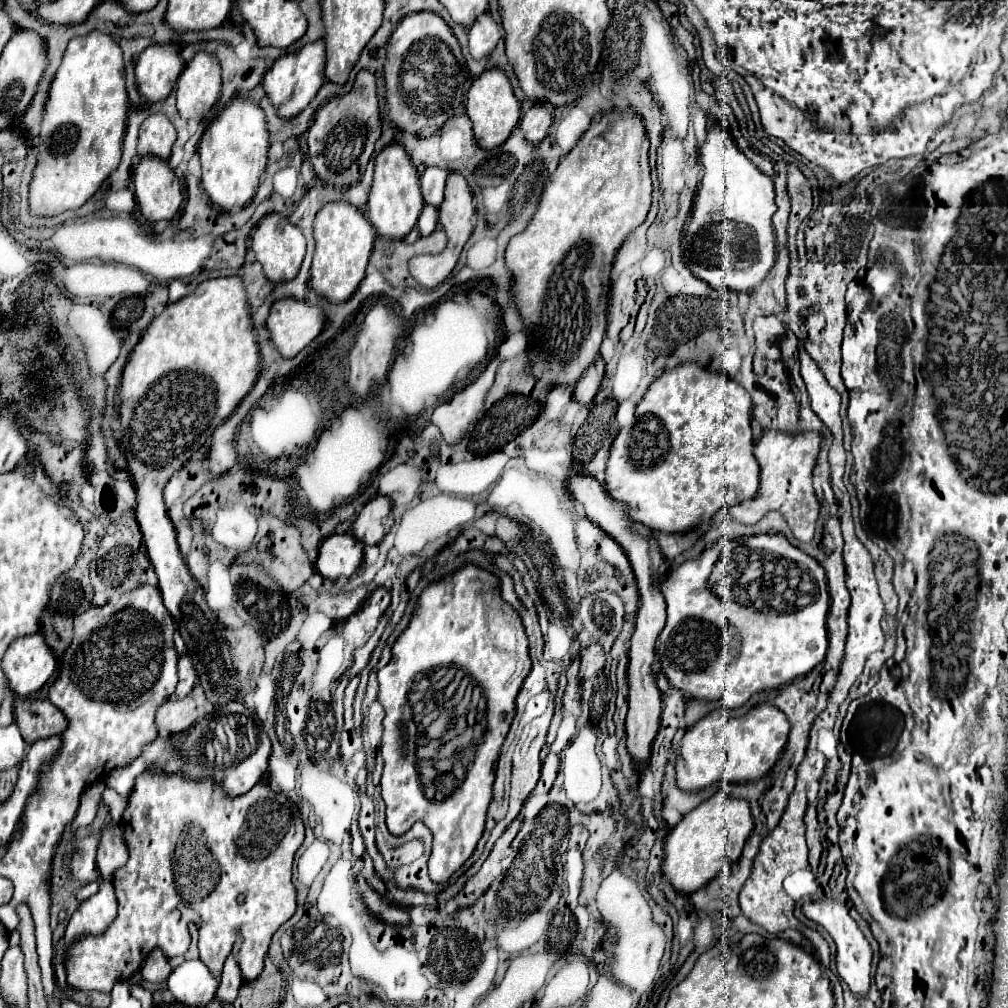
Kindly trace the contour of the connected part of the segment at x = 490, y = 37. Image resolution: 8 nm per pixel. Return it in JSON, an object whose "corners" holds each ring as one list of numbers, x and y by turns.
{"corners":[[481,14,475,24,469,28,469,50,475,60,489,56,501,38,499,26,493,22,491,14]]}

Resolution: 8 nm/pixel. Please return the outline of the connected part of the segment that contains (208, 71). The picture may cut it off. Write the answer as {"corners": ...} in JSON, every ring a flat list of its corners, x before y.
{"corners":[[199,52,177,80,177,110,185,120,203,120,219,100,221,66,213,54]]}

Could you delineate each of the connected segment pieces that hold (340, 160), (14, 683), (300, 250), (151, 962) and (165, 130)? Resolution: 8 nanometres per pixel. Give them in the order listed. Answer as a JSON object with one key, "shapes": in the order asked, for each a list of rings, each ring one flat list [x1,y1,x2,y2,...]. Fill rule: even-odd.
{"shapes":[[[361,70,357,74,353,90,345,96,331,98,323,108,319,108,315,120,311,122,309,158,315,168,315,174,321,180,333,184,335,188,351,186,363,176,379,134,381,134,381,122,379,122,379,102,375,94,375,76,367,70]],[[41,634,17,638,3,656,3,672,9,688,23,698,41,690,55,670,57,660]],[[267,214,265,218,261,218,261,222,257,224,253,232,251,250,255,252,255,258,261,262,265,276,273,284,287,282,287,280,293,280,301,268,301,262,305,256,305,236,301,234,301,230,295,224,283,222,279,214]],[[153,950,149,954,149,958,145,960,143,968,141,968,141,978,147,980,147,982,165,982,167,976,171,974,171,966,169,966,169,960,163,956,161,950]],[[159,112,145,118,139,130,139,142,137,142,137,154,143,156,155,156,159,160,167,160,171,156,171,146,177,138,175,126,171,120]]]}

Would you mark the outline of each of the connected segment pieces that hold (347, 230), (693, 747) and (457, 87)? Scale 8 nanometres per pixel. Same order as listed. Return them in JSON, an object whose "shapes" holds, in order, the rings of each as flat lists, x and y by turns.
{"shapes":[[[329,202,315,216,313,236,315,254,311,264,311,288,333,304,349,300,365,276,375,242,375,228,359,208,347,202]],[[773,704,755,706,737,717,731,717,726,709,715,710,691,726,679,740,679,760,675,760,677,786,685,792,697,792,717,780,759,780,777,762,787,744,787,734,789,720]],[[415,12,399,22,387,46,385,86,387,116,403,132,425,138,455,116,457,108,465,102,471,76,455,34,439,14]]]}

